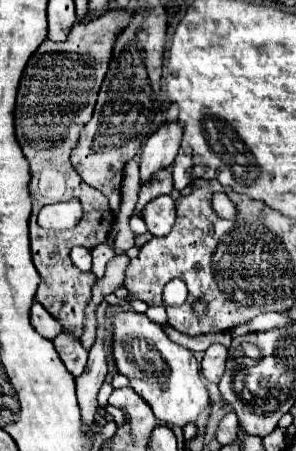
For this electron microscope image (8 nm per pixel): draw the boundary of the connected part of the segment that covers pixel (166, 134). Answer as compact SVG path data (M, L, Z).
M178 122L160 126L148 138L140 156L140 184L146 184L158 170L174 162L180 140L182 140L182 126L178 126Z

